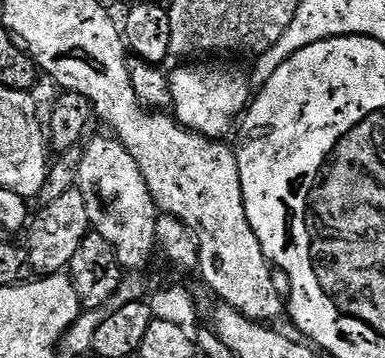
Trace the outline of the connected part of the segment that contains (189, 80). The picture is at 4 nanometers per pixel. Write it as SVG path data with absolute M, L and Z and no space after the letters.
M196 63L193 67L180 67L170 77L170 103L176 106L174 115L181 124L187 125L189 130L198 135L205 135L207 139L223 140L237 126L238 120L250 106L254 95L254 87L248 84L248 79L236 67L228 63Z

